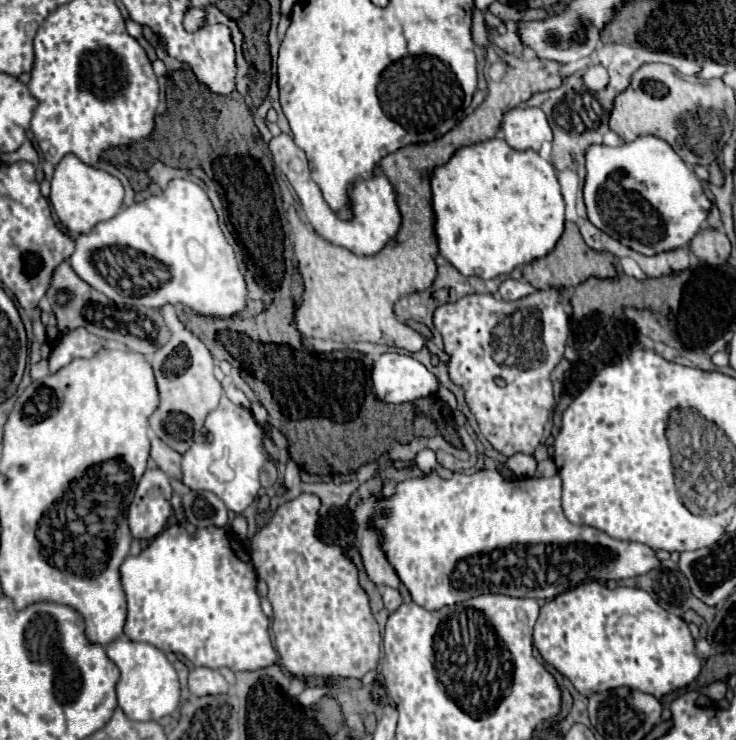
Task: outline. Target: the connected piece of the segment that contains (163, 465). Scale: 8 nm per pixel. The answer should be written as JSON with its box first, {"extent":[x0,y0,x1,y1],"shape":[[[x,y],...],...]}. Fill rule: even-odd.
{"extent":[151,438,181,480],"shape":[[[159,438],[151,440],[151,458],[169,478],[181,480],[181,454],[169,448],[163,440]]]}

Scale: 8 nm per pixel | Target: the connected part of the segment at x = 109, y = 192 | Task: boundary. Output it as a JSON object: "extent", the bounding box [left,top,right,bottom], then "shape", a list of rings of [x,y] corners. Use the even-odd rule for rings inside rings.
{"extent":[50,154,123,232],"shape":[[[67,154],[55,166],[50,186],[50,205],[61,224],[71,232],[89,232],[95,224],[109,220],[121,210],[123,184],[109,172],[81,162],[75,154]]]}

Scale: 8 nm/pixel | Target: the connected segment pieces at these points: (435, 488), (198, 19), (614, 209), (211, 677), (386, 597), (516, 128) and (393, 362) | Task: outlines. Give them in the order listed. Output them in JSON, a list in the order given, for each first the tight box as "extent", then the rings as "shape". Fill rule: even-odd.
[{"extent":[355,470,659,610],"shape":[[[479,470],[475,474],[455,472],[451,480],[443,480],[437,472],[431,472],[425,478],[411,478],[397,484],[397,494],[393,498],[383,500],[371,496],[359,502],[355,520],[357,524],[373,524],[379,528],[389,562],[413,594],[413,602],[427,610],[439,610],[479,594],[551,600],[587,578],[597,582],[631,578],[659,564],[655,550],[645,544],[615,540],[601,530],[571,524],[561,510],[561,478],[557,474],[551,478],[509,482],[497,470]]]},{"extent":[183,8,203,32],"shape":[[[191,8],[187,14],[185,14],[185,20],[183,20],[183,26],[187,32],[195,32],[197,28],[201,28],[203,24],[203,10],[199,8]]]},{"extent":[583,136,711,256],"shape":[[[639,136],[637,140],[625,142],[615,148],[605,144],[593,144],[585,152],[585,170],[587,174],[583,198],[587,204],[587,216],[591,224],[595,224],[599,230],[613,236],[615,240],[633,248],[639,254],[653,256],[663,250],[687,246],[691,236],[695,236],[695,232],[699,232],[707,220],[711,202],[703,192],[701,180],[677,156],[673,148],[657,136]]]},{"extent":[189,668,229,696],"shape":[[[193,668],[189,672],[189,690],[195,696],[207,696],[215,692],[229,692],[229,684],[217,670]]]},{"extent":[381,586,403,612],"shape":[[[383,586],[383,588],[381,588],[381,594],[383,594],[383,602],[385,602],[385,608],[387,608],[389,612],[393,612],[395,608],[399,608],[399,604],[403,602],[403,600],[401,600],[401,594],[399,594],[399,590],[397,590],[397,588],[391,588],[391,586]]]},{"extent":[501,108,553,150],"shape":[[[511,108],[503,114],[501,132],[515,150],[539,150],[545,140],[553,140],[551,126],[541,108]]]},{"extent":[371,352,439,404],"shape":[[[385,352],[373,362],[371,382],[373,382],[375,398],[381,402],[387,402],[387,404],[413,402],[417,398],[425,398],[425,396],[437,392],[437,388],[439,388],[437,378],[419,360],[415,360],[409,354],[399,354],[399,352]]]}]

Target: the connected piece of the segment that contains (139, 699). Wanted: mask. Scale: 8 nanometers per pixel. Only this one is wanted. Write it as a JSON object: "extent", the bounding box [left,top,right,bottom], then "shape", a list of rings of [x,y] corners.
{"extent":[105,638,181,720],"shape":[[[117,638],[109,642],[105,650],[107,656],[119,668],[119,682],[115,686],[115,692],[117,692],[117,702],[129,720],[159,720],[179,708],[181,688],[177,672],[159,648],[147,642]]]}

